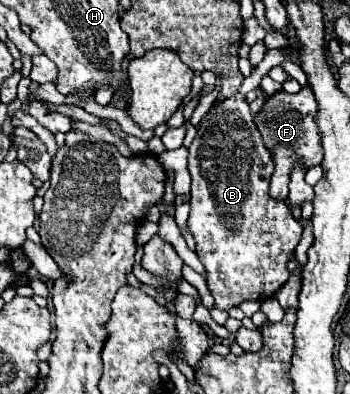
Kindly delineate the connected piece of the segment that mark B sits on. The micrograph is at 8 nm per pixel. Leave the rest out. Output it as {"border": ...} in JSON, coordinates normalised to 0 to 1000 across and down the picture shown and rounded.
{"border":[[[689,236],[654,246],[654,256],[614,261],[569,312],[563,348],[540,373],[540,434],[551,464],[534,566],[563,617],[557,642],[591,688],[591,728],[614,759],[614,779],[654,789],[694,764],[751,764],[780,754],[820,713],[820,662],[860,607],[866,576],[837,556],[814,510],[786,510],[769,495],[786,419]]]}

